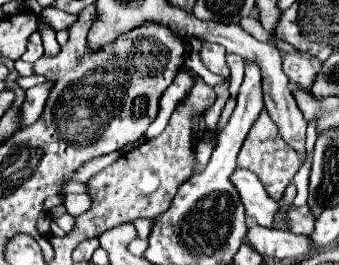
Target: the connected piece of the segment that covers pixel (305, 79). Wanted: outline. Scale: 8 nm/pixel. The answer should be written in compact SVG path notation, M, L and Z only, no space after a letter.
M287 54L283 56L283 60L285 60L283 72L287 74L287 78L295 80L301 88L309 90L313 86L313 76L317 76L315 64L307 56L299 56L299 54Z

